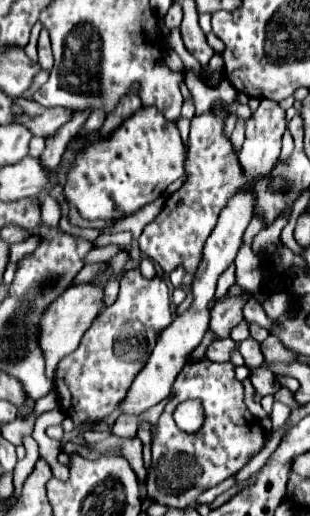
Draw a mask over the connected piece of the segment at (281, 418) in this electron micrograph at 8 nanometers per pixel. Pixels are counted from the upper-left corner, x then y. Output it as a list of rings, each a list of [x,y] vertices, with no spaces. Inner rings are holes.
[[[275,401],[273,404],[273,410],[271,410],[273,426],[279,426],[279,424],[283,424],[283,422],[287,420],[287,416],[289,416],[289,410],[291,410],[289,406],[285,406],[285,404]]]

